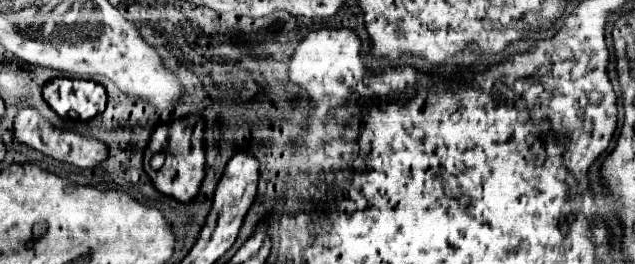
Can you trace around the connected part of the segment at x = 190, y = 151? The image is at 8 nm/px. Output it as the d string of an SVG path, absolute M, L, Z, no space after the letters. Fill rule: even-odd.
M189 114L187 118L179 118L173 120L169 124L161 124L155 128L149 146L145 148L145 158L143 158L143 170L145 174L151 178L155 190L159 190L161 194L189 204L197 198L201 182L205 178L205 148L203 148L203 120L201 114ZM195 122L197 122L197 130L195 130ZM155 154L165 154L165 164L159 170L153 170L149 166L151 158Z

